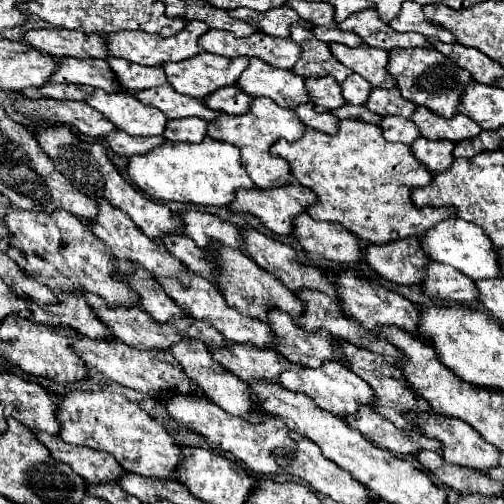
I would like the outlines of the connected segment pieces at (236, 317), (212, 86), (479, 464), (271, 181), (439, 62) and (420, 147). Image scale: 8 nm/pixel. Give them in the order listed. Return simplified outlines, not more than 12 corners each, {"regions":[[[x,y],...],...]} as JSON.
{"regions":[[[158,279],[178,307],[228,341],[274,345],[268,323],[240,315],[208,279]],[[202,53],[164,63],[170,85],[206,99],[234,85],[248,59]],[[418,413],[414,423],[442,443],[448,463],[474,471],[498,465],[500,451],[454,417]],[[272,99],[220,115],[208,137],[236,145],[260,189],[292,183],[286,159],[270,153],[308,127]],[[392,49],[404,99],[446,119],[472,81],[440,51]],[[416,139],[412,151],[432,173],[448,171],[456,143]]]}

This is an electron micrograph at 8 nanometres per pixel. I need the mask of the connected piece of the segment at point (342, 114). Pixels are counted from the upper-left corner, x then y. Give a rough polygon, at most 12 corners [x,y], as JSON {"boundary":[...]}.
{"boundary":[[364,105],[338,107],[338,119],[360,119],[380,123],[380,115]]}

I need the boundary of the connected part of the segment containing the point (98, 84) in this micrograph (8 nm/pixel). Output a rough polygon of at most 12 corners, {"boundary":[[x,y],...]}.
{"boundary":[[60,59],[56,83],[120,93],[102,59]]}

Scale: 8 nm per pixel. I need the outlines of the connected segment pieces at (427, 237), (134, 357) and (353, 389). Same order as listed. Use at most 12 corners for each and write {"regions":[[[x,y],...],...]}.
{"regions":[[[458,217],[420,237],[434,261],[474,281],[500,277],[492,241]],[[120,339],[70,343],[88,369],[158,393],[196,393],[176,359]],[[342,363],[326,375],[284,371],[280,385],[334,415],[356,413],[372,389]]]}

